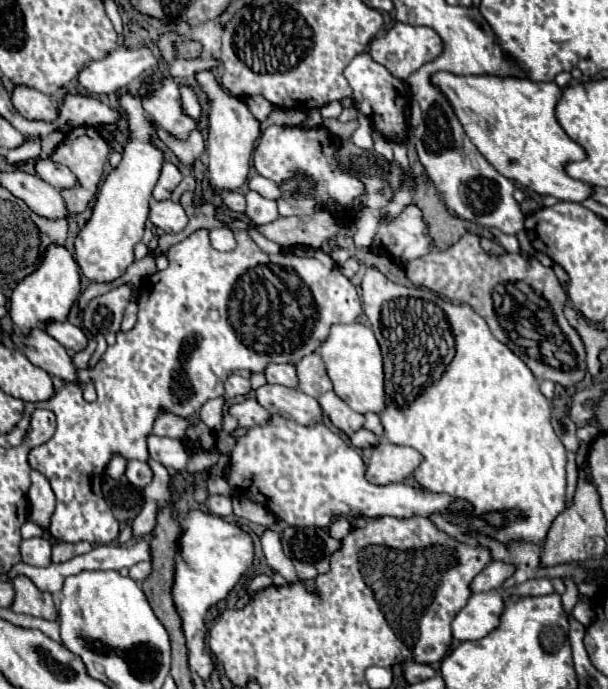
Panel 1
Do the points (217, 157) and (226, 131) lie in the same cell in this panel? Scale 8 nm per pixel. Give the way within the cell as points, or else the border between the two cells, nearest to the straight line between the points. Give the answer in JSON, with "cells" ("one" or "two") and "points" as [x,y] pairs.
{"cells":"one","points":[[228,144]]}

